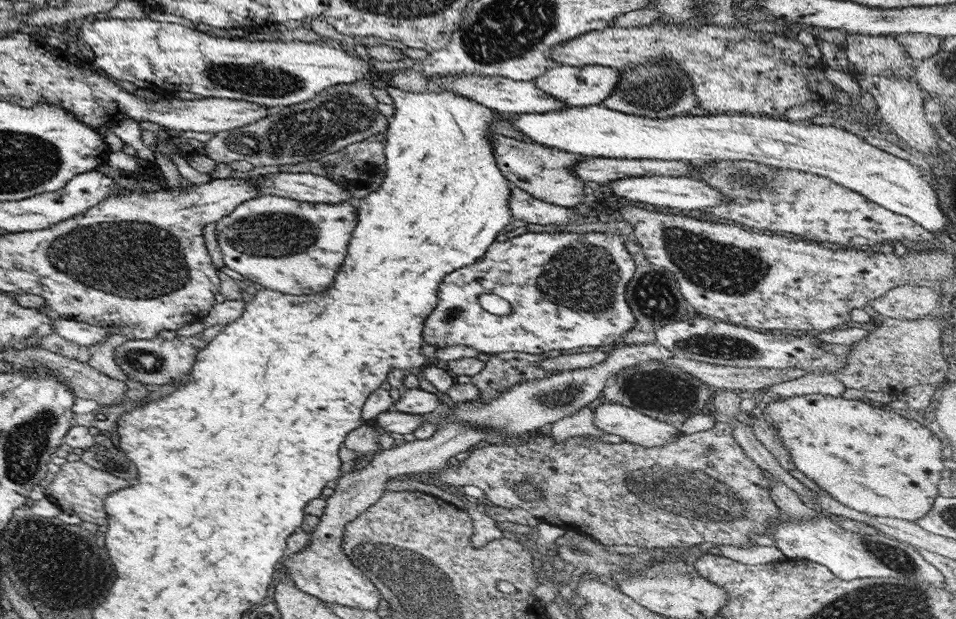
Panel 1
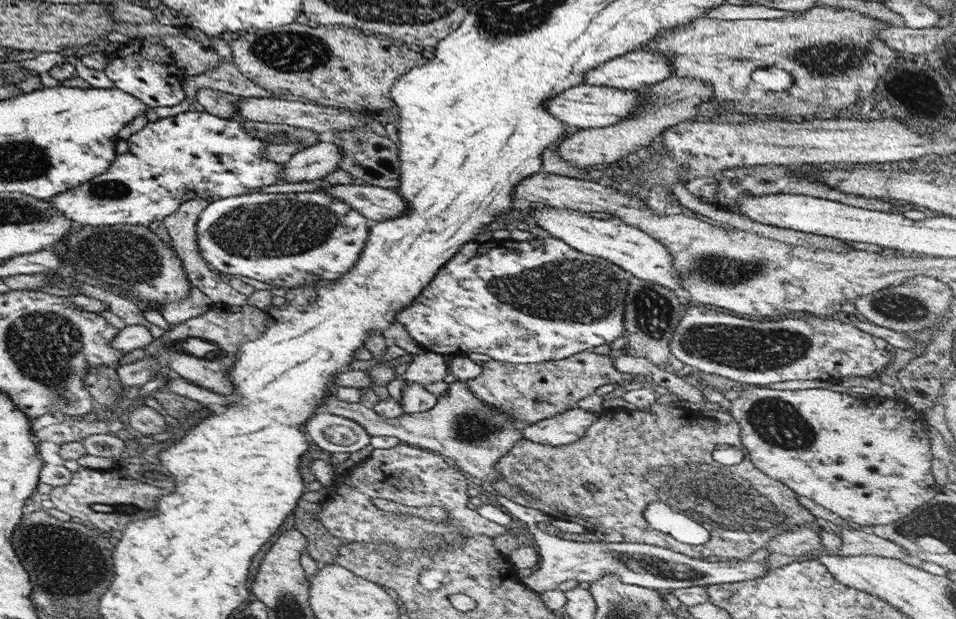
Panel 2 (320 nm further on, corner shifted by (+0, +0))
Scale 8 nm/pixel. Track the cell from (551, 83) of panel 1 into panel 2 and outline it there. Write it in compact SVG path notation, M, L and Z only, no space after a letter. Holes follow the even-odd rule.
M639 49L617 56L586 72L582 83L621 90L646 89L672 74L669 60L657 53Z

